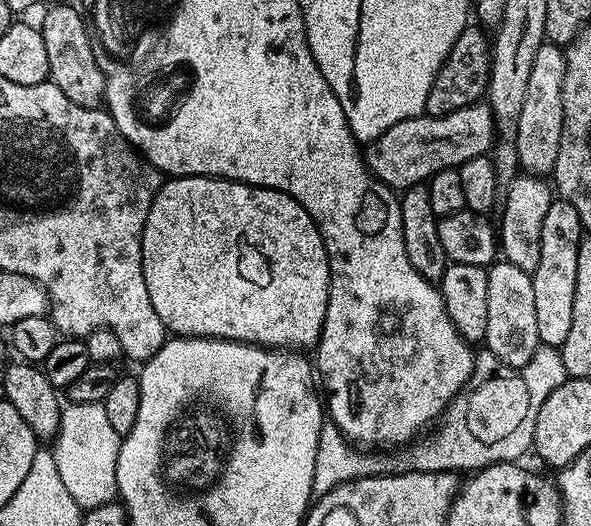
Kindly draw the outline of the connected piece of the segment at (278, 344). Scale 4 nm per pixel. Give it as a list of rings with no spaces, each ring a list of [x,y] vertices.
[[[172,176],[161,185],[150,204],[146,224],[142,232],[142,276],[146,276],[146,292],[150,292],[150,304],[158,312],[165,331],[186,338],[226,338],[229,342],[246,342],[265,348],[315,347],[326,320],[328,303],[328,253],[316,221],[298,204],[298,200],[281,190],[265,186],[248,186],[244,182],[231,182],[228,178],[207,176]]]

